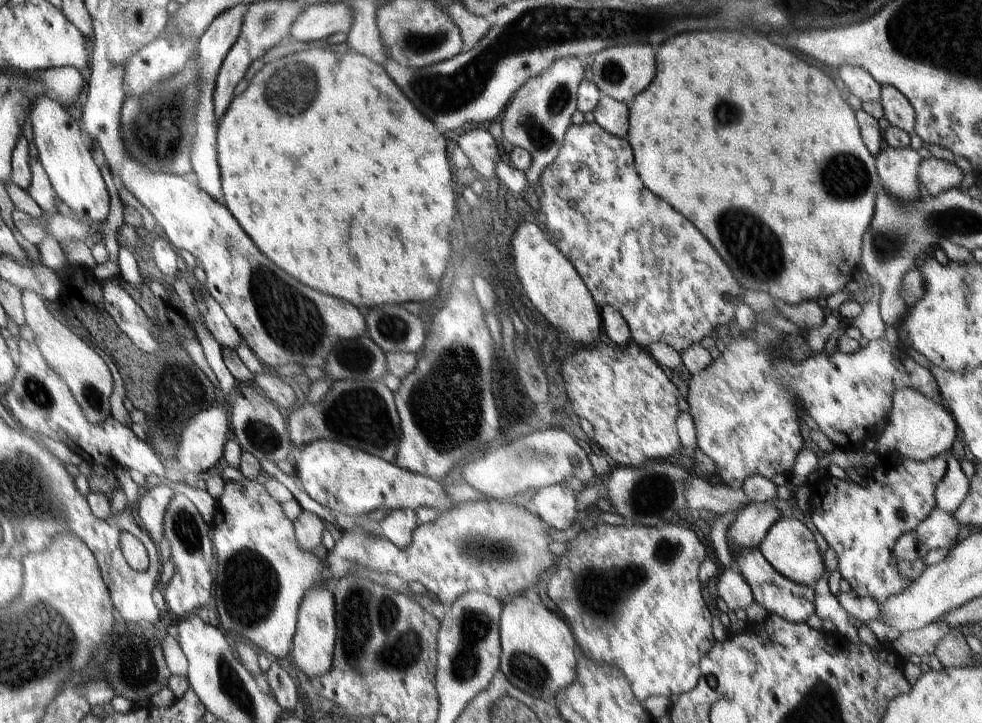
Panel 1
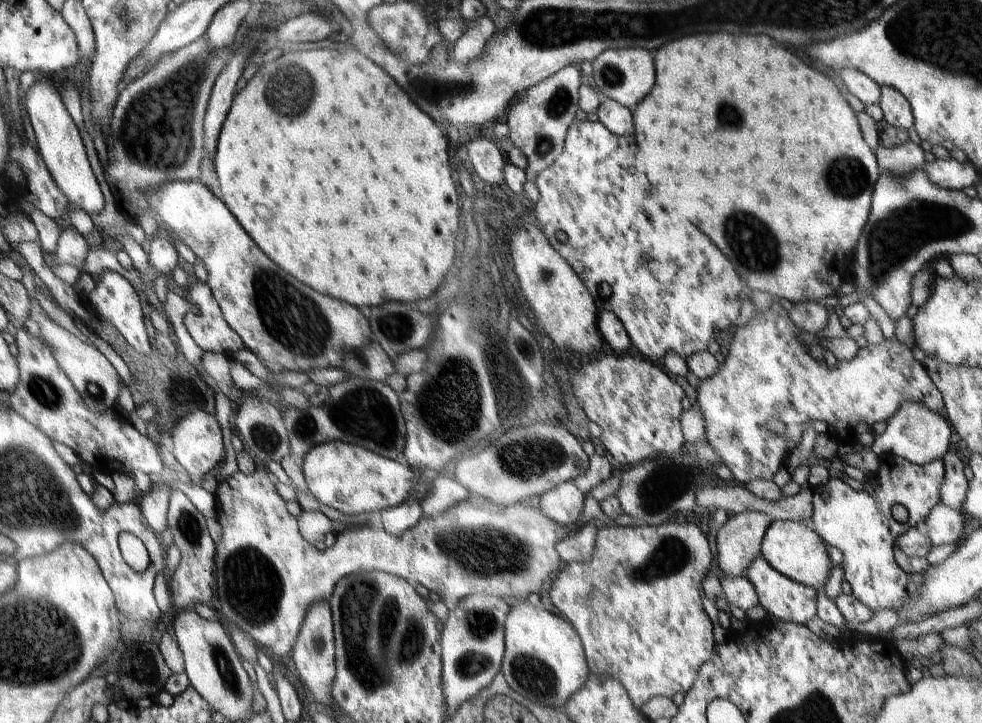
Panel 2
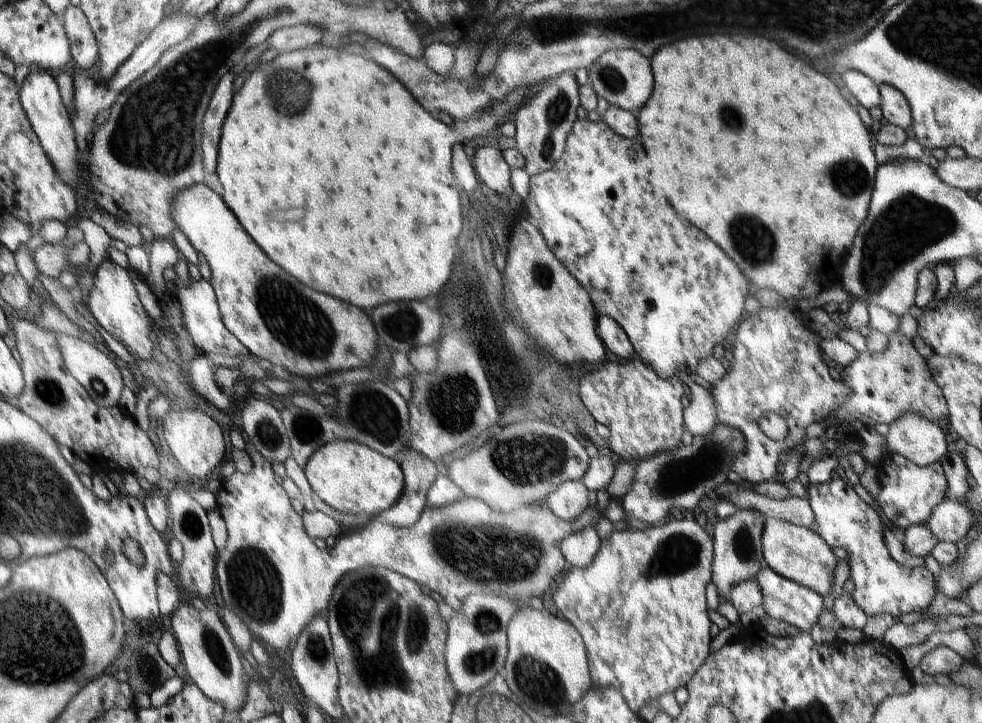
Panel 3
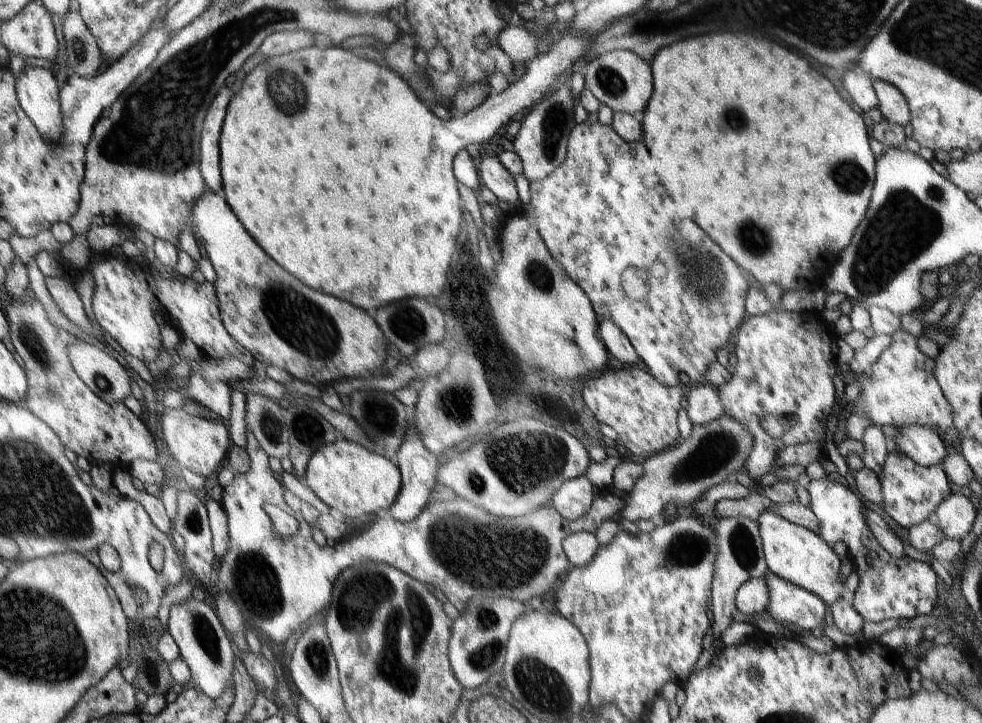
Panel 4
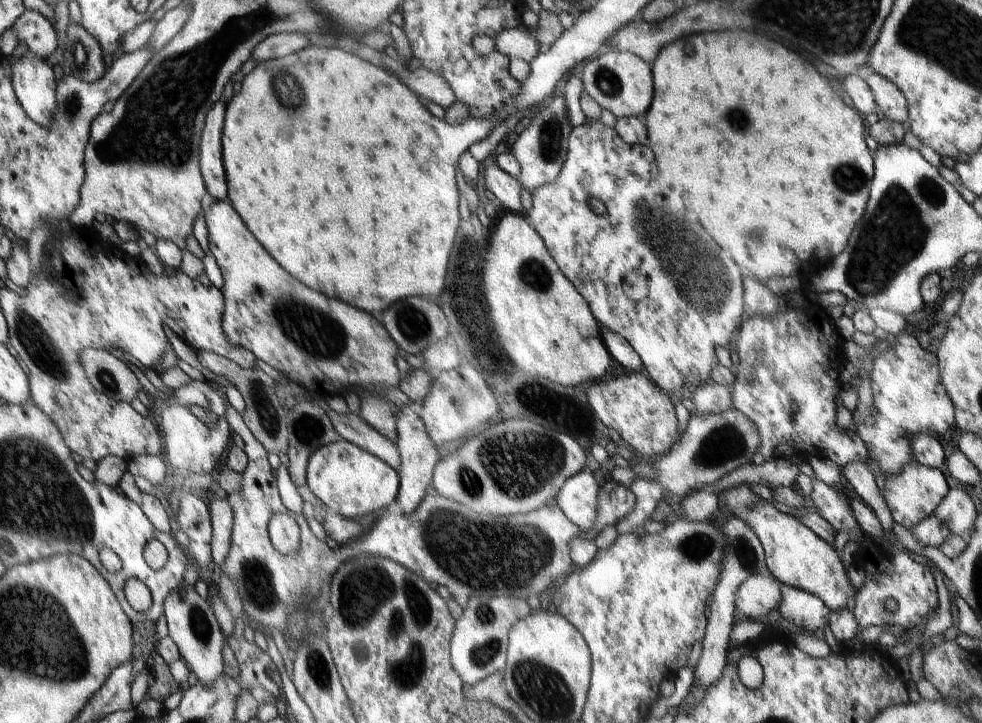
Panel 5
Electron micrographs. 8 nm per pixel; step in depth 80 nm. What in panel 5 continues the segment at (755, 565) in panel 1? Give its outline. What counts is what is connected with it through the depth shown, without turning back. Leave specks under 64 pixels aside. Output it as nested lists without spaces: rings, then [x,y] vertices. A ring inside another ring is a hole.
[[[769,574],[768,577],[774,579],[780,587],[781,603],[779,604],[778,611],[783,618],[792,622],[792,624],[795,624],[797,628],[806,628],[810,634],[816,632],[818,628],[827,631],[831,610],[826,606],[826,604],[824,604],[824,602],[822,602],[822,600],[809,592],[780,583],[776,578],[774,578],[774,576],[772,576],[772,574]]]

